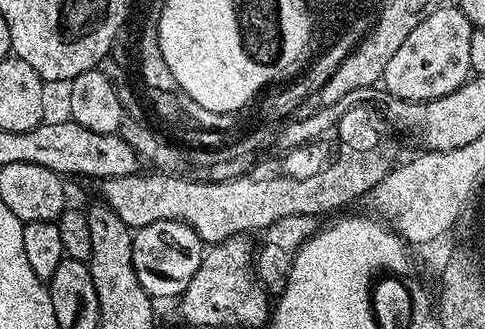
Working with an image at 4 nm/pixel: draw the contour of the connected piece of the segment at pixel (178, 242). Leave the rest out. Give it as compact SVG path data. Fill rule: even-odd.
M180 220L153 222L134 233L133 266L142 289L152 299L176 299L188 288L189 282L203 260L205 245L198 234Z

